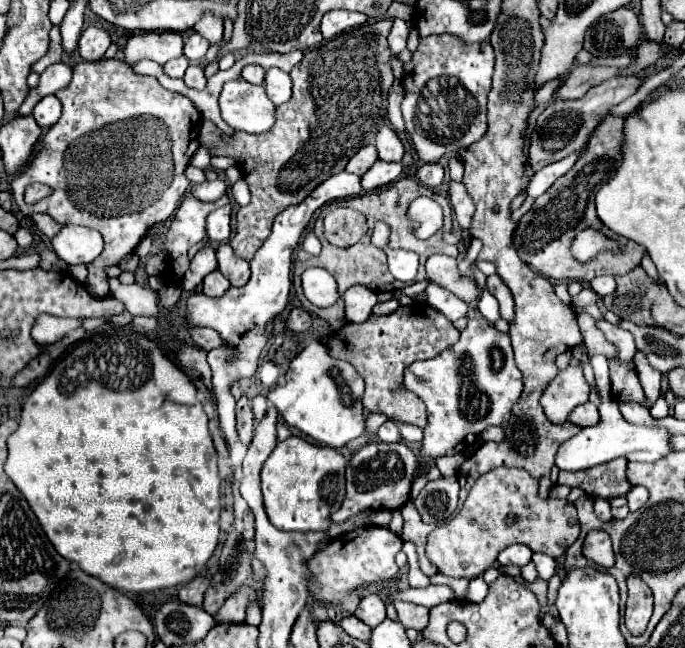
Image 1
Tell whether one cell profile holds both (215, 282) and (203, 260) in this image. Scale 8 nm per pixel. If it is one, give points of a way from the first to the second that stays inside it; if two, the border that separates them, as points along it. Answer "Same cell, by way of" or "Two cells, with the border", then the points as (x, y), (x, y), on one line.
Two cells, with the border (200, 291), (200, 286), (202, 284), (202, 281), (206, 278), (206, 275), (209, 275), (210, 273), (212, 273), (212, 271), (215, 271), (217, 268)

